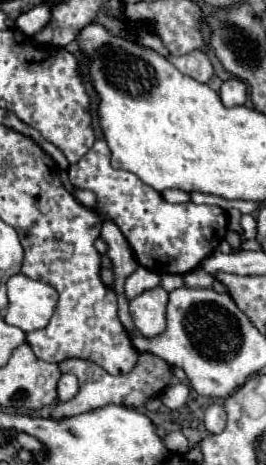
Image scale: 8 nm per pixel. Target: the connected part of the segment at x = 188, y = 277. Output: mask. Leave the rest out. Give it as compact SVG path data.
M196 268L194 272L184 274L184 282L188 288L210 288L214 278L208 272L202 272L202 268Z

